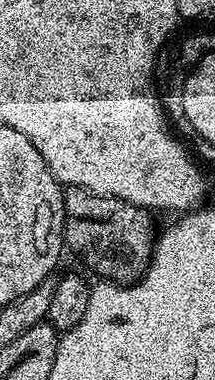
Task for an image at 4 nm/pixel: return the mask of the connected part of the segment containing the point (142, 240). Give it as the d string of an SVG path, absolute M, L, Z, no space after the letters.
M76 186L64 189L63 192L63 240L66 249L70 253L72 250L89 269L96 270L100 279L116 284L138 282L151 263L157 243L157 229L155 230L155 222L151 218L154 218L152 211L120 198L91 194Z

